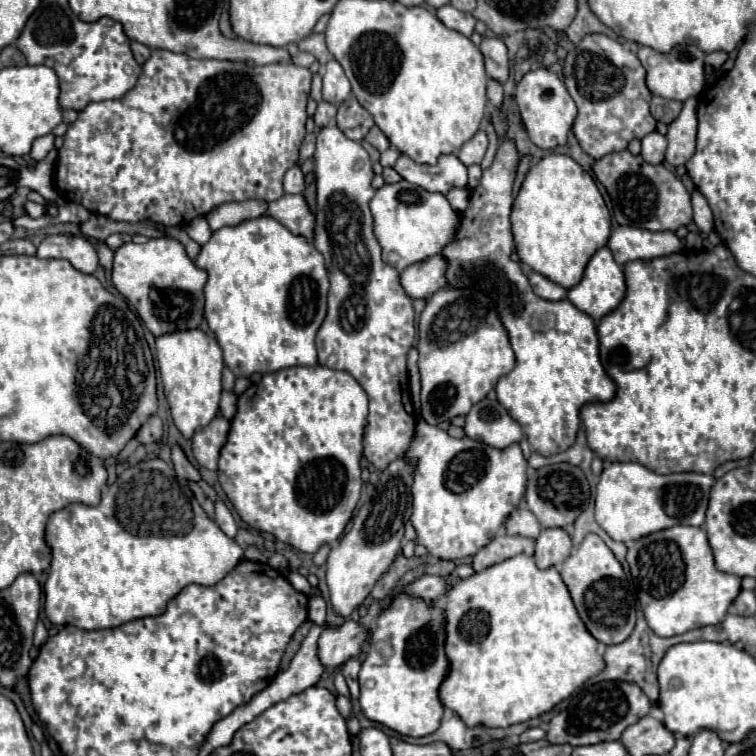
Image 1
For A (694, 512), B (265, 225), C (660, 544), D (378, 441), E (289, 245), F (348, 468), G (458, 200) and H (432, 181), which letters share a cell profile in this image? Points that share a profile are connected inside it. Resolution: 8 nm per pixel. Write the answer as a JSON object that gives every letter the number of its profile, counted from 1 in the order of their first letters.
{"A":1,"B":2,"C":3,"D":4,"E":2,"F":5,"G":6,"H":7}

